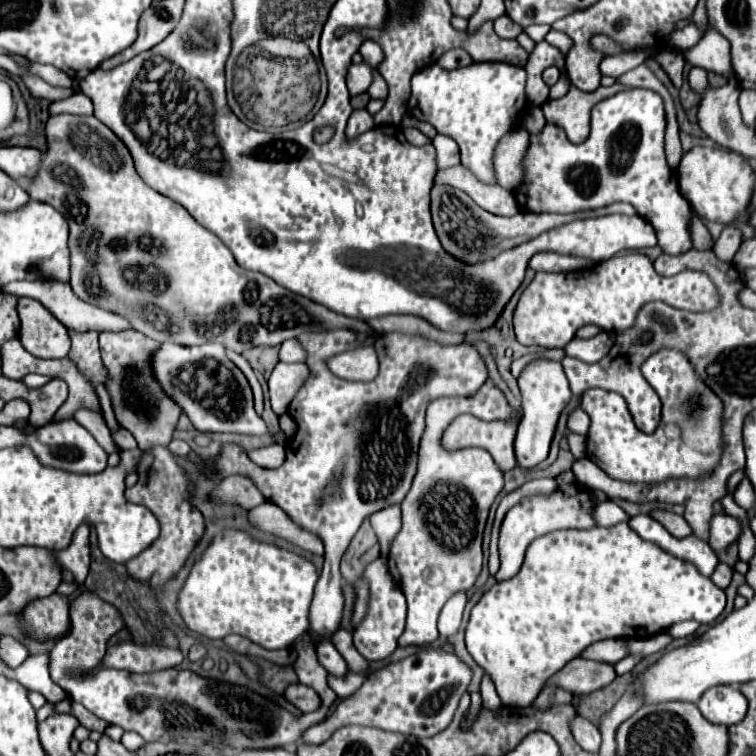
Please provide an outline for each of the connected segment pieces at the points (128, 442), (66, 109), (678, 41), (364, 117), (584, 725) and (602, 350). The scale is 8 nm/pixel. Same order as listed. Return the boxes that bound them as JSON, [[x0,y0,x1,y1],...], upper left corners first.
[[112,427,138,451],[50,93,92,115],[670,21,704,51],[346,109,374,139],[572,717,602,753],[572,333,612,363]]

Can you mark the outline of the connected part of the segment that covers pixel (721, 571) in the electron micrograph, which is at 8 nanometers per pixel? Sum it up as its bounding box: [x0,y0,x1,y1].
[712,563,732,587]

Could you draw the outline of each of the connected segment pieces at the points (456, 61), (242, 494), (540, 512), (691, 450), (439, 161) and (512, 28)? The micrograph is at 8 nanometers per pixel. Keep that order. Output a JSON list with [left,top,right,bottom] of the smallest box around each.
[[438,51,472,69],[212,475,264,509],[496,483,596,581],[582,349,722,485],[432,135,458,171],[494,15,522,39]]

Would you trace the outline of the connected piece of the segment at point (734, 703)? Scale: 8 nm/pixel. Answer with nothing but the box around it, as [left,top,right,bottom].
[698,687,748,725]

